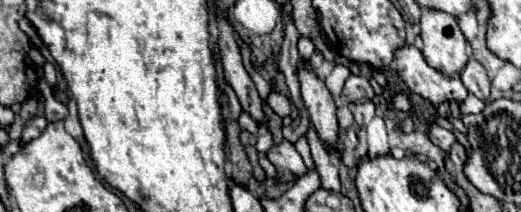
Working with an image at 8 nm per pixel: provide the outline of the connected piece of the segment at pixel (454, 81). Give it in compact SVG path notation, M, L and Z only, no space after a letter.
M404 46L396 50L396 70L414 94L420 94L434 106L446 100L456 100L458 104L462 104L468 96L468 90L464 88L460 78L446 78L444 74L436 72L426 64L422 52L416 46Z

